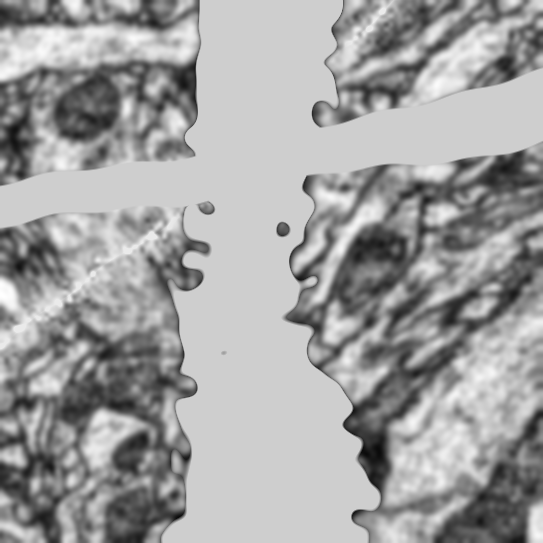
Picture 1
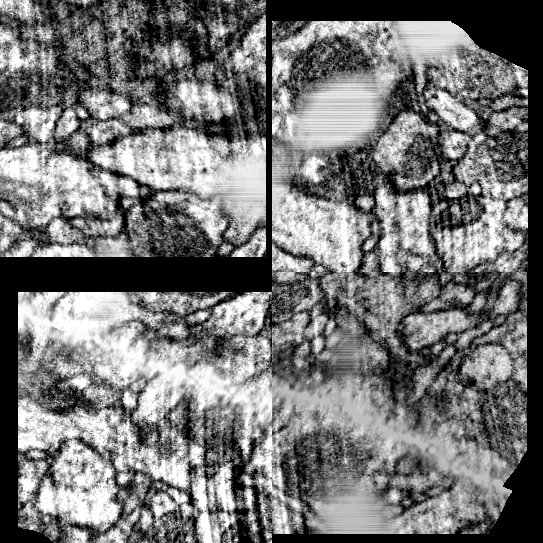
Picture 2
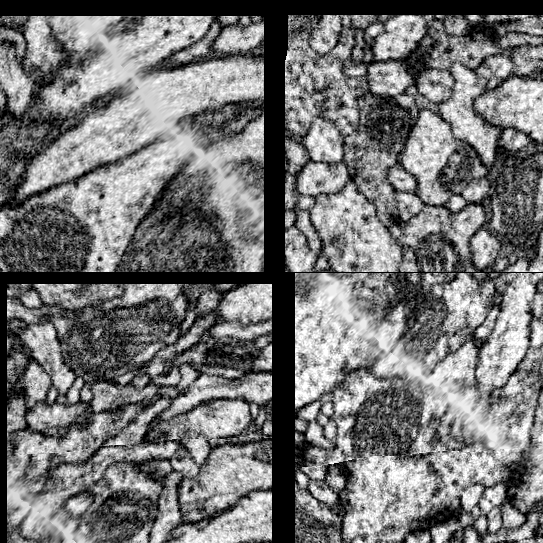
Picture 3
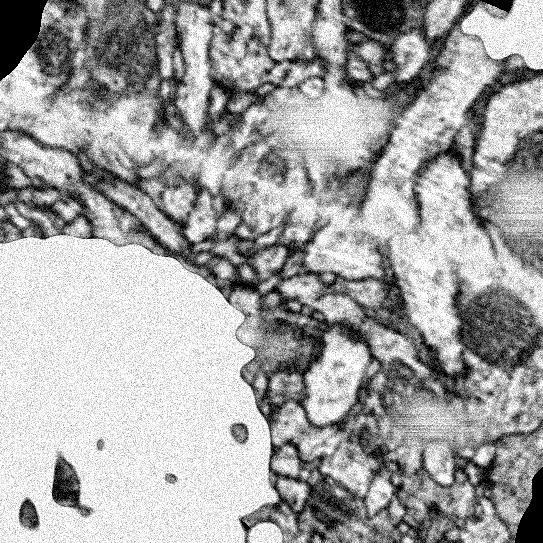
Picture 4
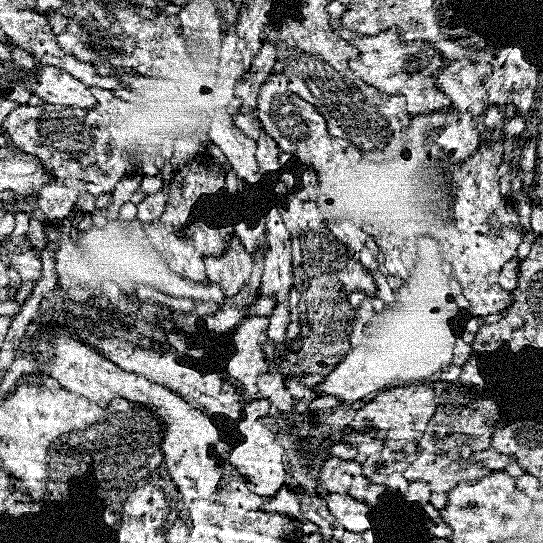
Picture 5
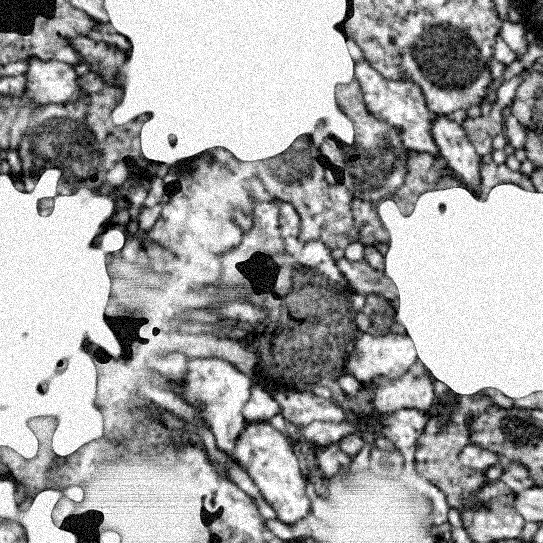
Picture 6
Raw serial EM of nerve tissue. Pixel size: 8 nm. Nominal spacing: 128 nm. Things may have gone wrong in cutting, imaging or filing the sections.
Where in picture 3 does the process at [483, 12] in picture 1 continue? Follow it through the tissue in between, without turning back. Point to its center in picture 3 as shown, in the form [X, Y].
[208, 301]

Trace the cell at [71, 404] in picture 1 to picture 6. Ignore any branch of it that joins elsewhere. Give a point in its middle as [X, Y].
[447, 431]

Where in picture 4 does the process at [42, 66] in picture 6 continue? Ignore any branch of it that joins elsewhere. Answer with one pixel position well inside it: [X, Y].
[193, 98]

